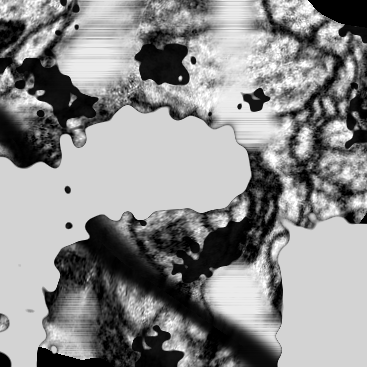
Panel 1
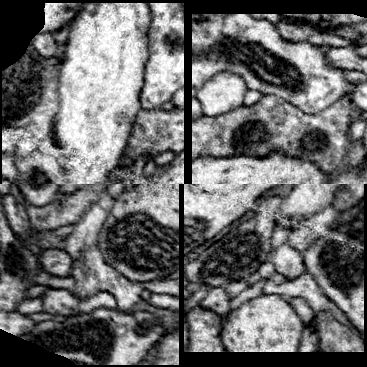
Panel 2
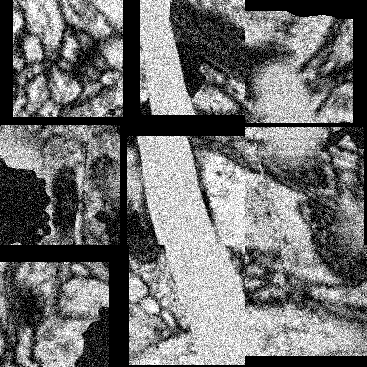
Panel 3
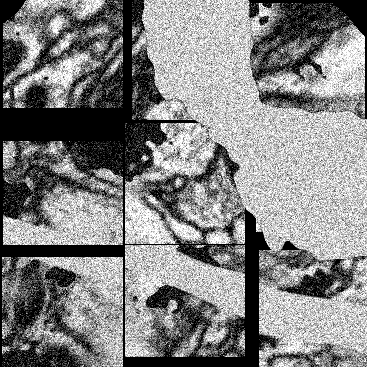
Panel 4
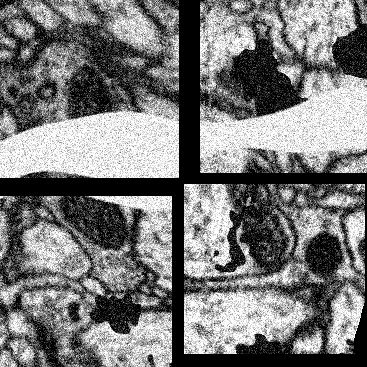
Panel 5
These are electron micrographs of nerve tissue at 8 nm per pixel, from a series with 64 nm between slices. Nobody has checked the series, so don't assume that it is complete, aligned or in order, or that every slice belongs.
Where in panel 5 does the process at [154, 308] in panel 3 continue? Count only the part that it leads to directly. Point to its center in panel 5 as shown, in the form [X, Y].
[90, 284]

